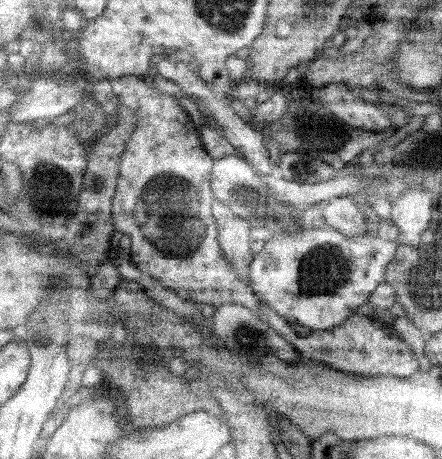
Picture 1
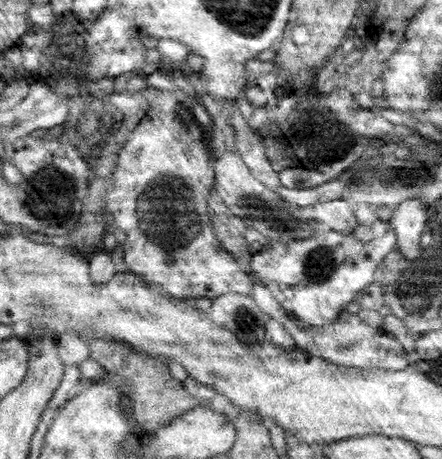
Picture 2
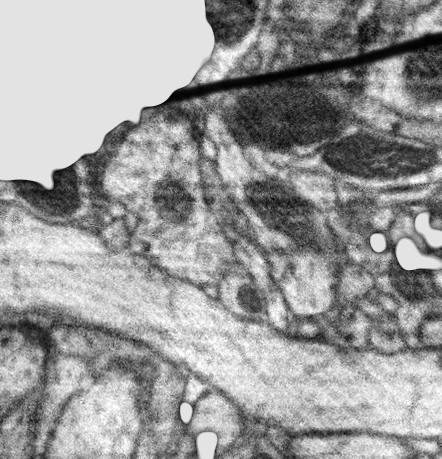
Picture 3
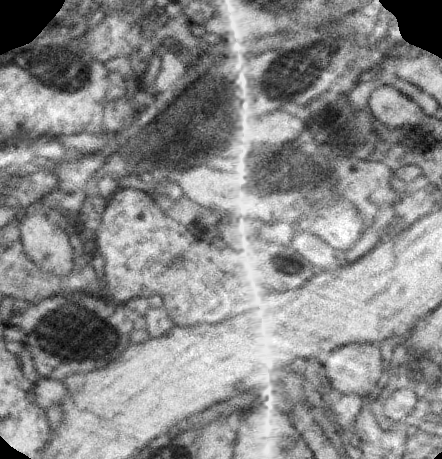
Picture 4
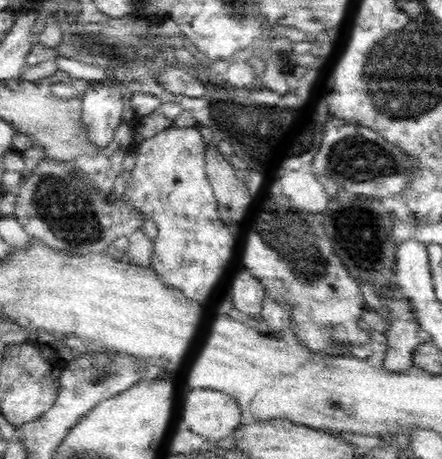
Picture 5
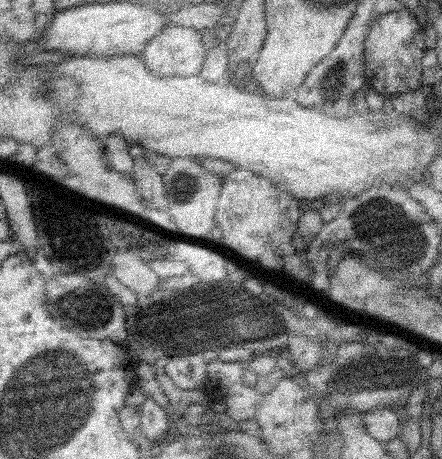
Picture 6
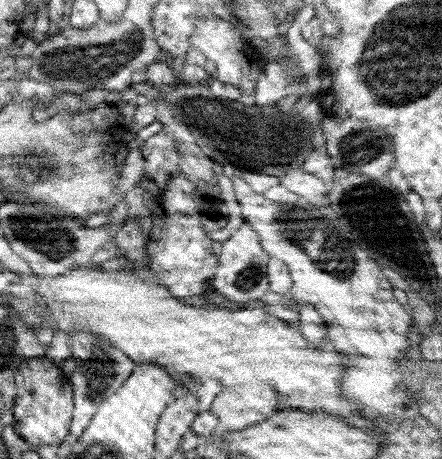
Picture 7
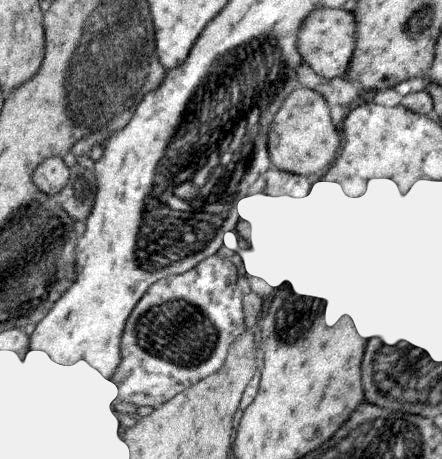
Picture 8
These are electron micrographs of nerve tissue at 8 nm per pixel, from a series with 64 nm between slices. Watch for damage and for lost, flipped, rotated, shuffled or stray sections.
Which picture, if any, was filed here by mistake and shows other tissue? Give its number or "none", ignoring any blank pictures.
8

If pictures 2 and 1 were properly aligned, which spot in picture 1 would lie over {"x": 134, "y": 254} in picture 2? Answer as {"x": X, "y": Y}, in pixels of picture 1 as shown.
{"x": 140, "y": 257}

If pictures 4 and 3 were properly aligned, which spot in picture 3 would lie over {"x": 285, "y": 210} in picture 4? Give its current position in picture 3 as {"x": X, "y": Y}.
{"x": 276, "y": 250}

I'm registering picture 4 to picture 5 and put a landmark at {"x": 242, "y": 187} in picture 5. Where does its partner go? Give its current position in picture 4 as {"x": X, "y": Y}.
{"x": 188, "y": 197}

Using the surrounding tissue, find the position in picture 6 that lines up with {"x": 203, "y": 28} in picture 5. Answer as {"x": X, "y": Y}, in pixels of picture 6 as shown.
{"x": 300, "y": 409}

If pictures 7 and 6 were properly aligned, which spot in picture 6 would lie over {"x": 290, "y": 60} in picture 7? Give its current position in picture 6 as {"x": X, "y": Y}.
{"x": 174, "y": 392}

